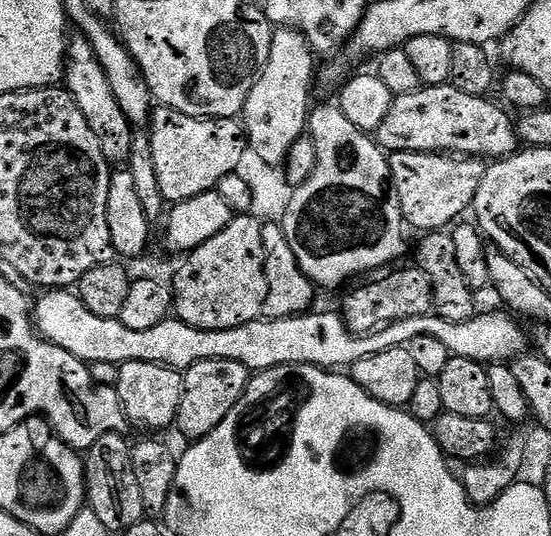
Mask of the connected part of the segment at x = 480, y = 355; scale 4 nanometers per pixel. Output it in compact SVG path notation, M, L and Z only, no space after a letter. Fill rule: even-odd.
M49 289L42 295L45 296L38 301L37 307L35 303L31 311L37 334L45 342L53 343L59 349L67 349L67 353L86 365L99 361L120 365L142 359L144 363L161 363L165 367L187 369L199 361L226 359L239 361L239 365L248 367L253 373L272 367L349 369L355 361L363 361L363 357L383 353L392 347L406 346L415 341L415 337L424 335L443 341L450 356L492 365L512 361L517 356L526 354L528 347L525 346L531 343L530 336L528 339L524 329L516 323L518 320L504 310L493 311L490 315L478 313L473 318L458 323L447 321L436 313L407 317L372 331L369 335L358 335L356 331L350 331L336 310L321 311L318 315L290 315L287 319L262 317L253 323L222 331L200 331L176 317L170 317L155 325L155 329L136 331L127 329L120 318L95 317L95 313L88 311L76 294L68 290Z

